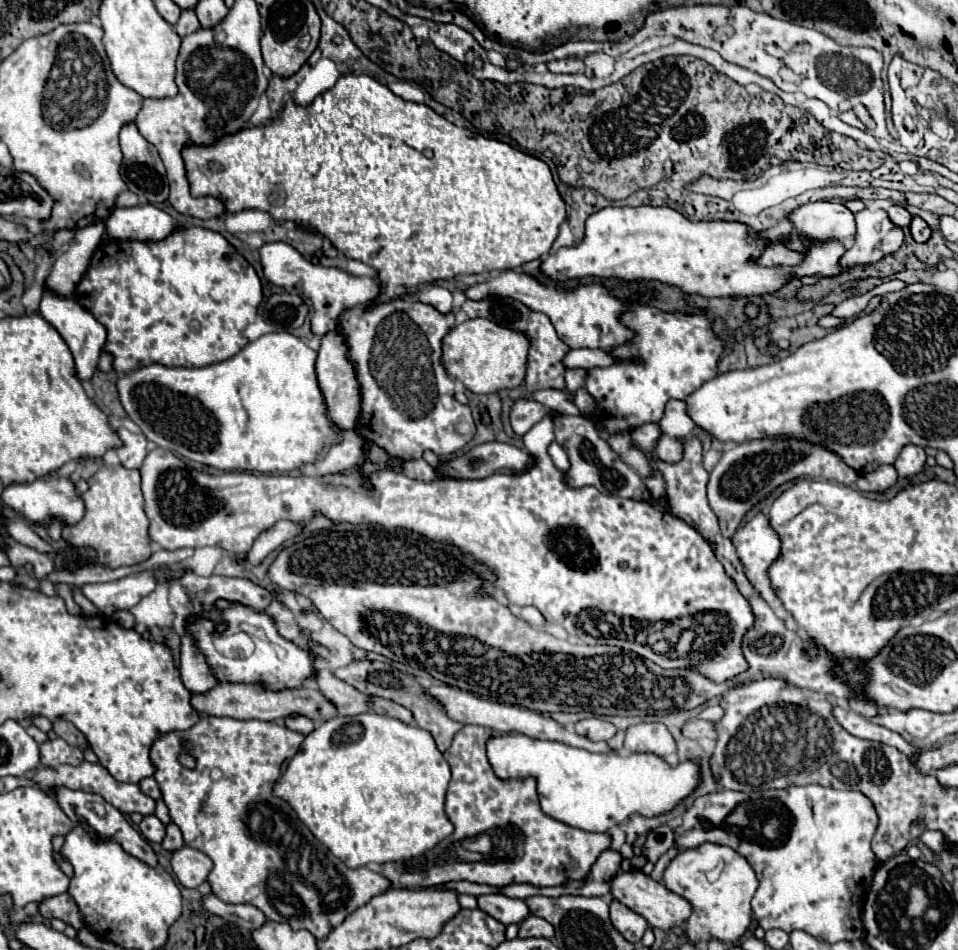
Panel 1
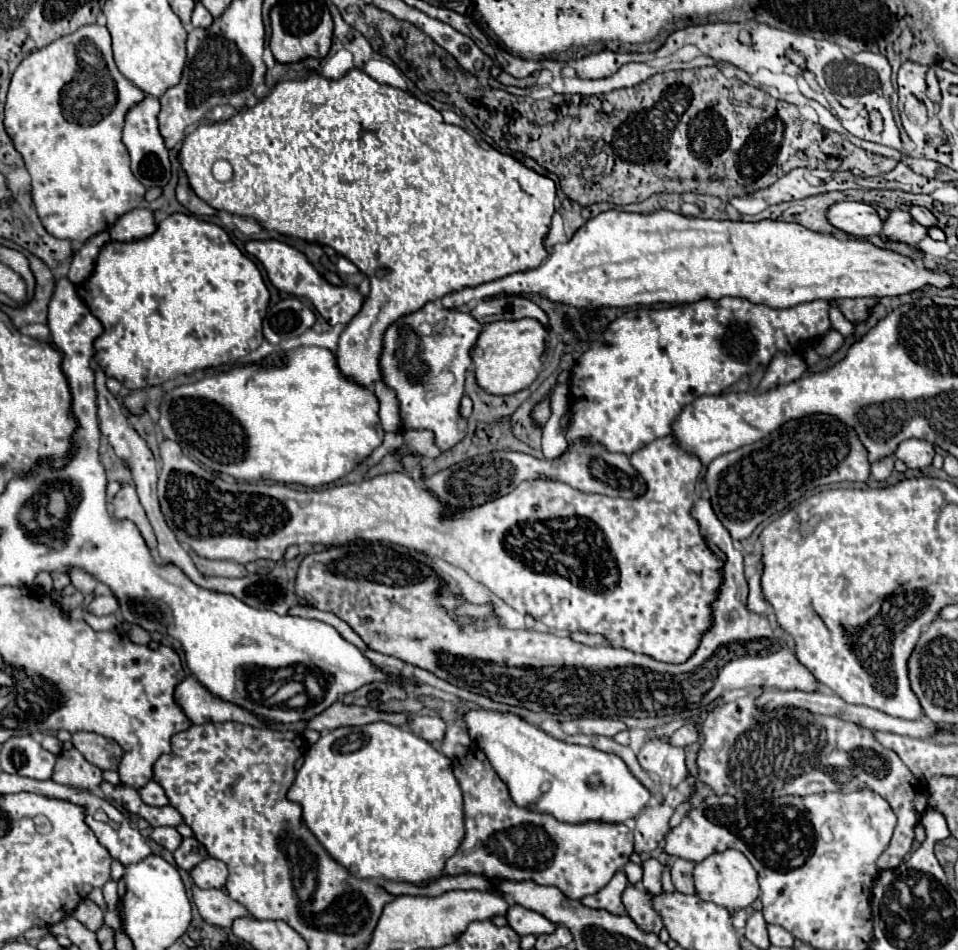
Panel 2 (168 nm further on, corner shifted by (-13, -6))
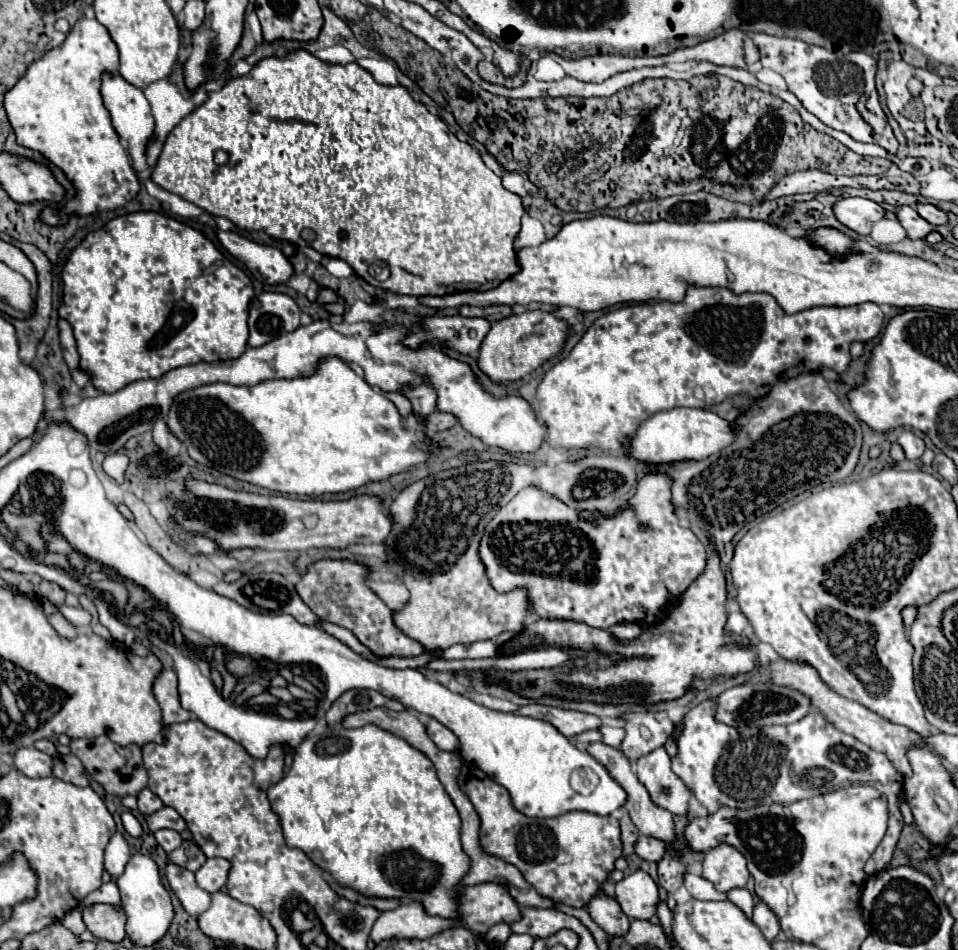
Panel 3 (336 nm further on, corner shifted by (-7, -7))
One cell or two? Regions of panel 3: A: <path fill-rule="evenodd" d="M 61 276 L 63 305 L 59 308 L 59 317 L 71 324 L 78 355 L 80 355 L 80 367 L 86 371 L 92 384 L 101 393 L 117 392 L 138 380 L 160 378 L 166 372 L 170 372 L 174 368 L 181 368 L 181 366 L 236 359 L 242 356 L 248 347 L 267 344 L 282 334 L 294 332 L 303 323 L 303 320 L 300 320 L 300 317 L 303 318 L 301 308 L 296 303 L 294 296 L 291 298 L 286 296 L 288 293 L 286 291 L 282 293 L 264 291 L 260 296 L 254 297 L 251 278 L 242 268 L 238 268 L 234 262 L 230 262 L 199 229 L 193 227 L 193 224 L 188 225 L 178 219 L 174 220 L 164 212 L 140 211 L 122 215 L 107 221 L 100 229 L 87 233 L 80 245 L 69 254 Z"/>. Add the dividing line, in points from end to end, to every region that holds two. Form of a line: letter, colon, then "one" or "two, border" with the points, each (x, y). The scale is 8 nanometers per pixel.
A: two, border (253, 296), (248, 305), (246, 322), (248, 327), (247, 344), (249, 346)

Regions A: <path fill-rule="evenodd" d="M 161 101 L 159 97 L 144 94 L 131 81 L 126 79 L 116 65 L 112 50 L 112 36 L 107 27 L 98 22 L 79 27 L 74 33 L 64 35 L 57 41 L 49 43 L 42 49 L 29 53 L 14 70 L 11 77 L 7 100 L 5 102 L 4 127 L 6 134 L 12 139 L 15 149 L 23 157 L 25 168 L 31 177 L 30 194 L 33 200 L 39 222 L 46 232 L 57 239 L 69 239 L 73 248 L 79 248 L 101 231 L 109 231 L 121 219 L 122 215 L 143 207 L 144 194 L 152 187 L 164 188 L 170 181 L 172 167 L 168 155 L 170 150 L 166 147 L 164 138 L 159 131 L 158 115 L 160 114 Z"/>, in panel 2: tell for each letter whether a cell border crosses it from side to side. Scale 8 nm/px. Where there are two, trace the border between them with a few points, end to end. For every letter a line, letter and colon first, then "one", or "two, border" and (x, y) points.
A: two, border (145, 94), (124, 115), (121, 140), (127, 148), (131, 172), (147, 189)

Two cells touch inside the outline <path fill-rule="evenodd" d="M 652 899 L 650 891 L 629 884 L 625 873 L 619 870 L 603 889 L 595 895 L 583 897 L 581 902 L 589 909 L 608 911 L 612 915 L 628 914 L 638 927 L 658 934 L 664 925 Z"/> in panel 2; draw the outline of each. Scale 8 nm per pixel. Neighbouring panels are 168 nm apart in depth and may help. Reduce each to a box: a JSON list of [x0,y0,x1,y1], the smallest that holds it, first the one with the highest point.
[[581,870,629,915],[621,884,664,933]]

